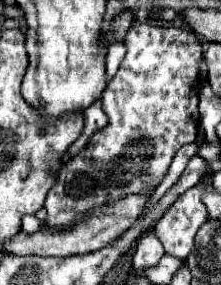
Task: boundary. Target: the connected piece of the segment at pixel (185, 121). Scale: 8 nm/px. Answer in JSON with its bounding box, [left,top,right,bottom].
[45,23,203,227]

